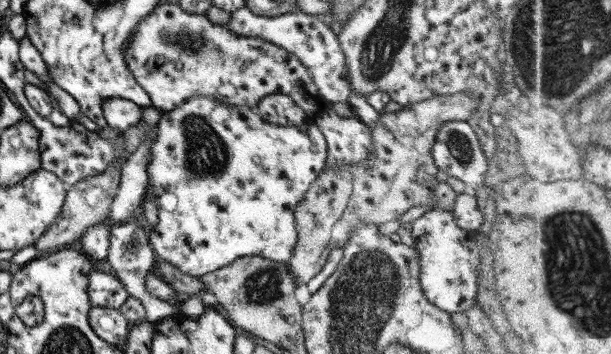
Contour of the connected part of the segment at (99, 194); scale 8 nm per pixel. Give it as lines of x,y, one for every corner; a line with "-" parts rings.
116,160
116,162
108,164
100,175
86,177
82,181
69,186
58,216
54,217
54,222
50,223
50,226
34,241
33,246
36,251
44,251
44,249
58,247
58,245
69,244
78,240
86,228
106,220
108,209
116,193
116,187
118,187
121,166
120,160

